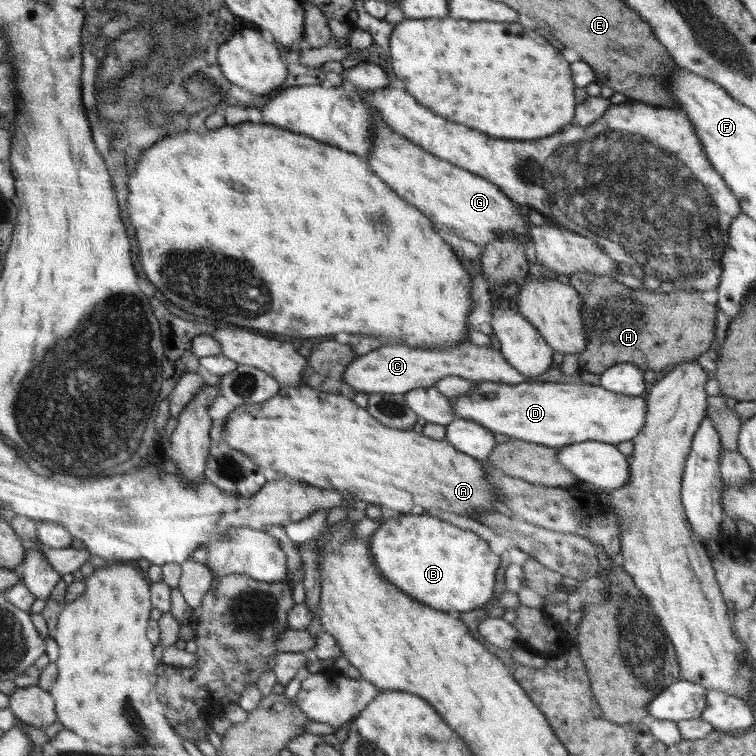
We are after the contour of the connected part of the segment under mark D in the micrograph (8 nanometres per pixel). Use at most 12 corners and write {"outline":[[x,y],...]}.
{"outline":[[475,382],[455,417],[558,449],[618,445],[646,399],[583,382]]}

